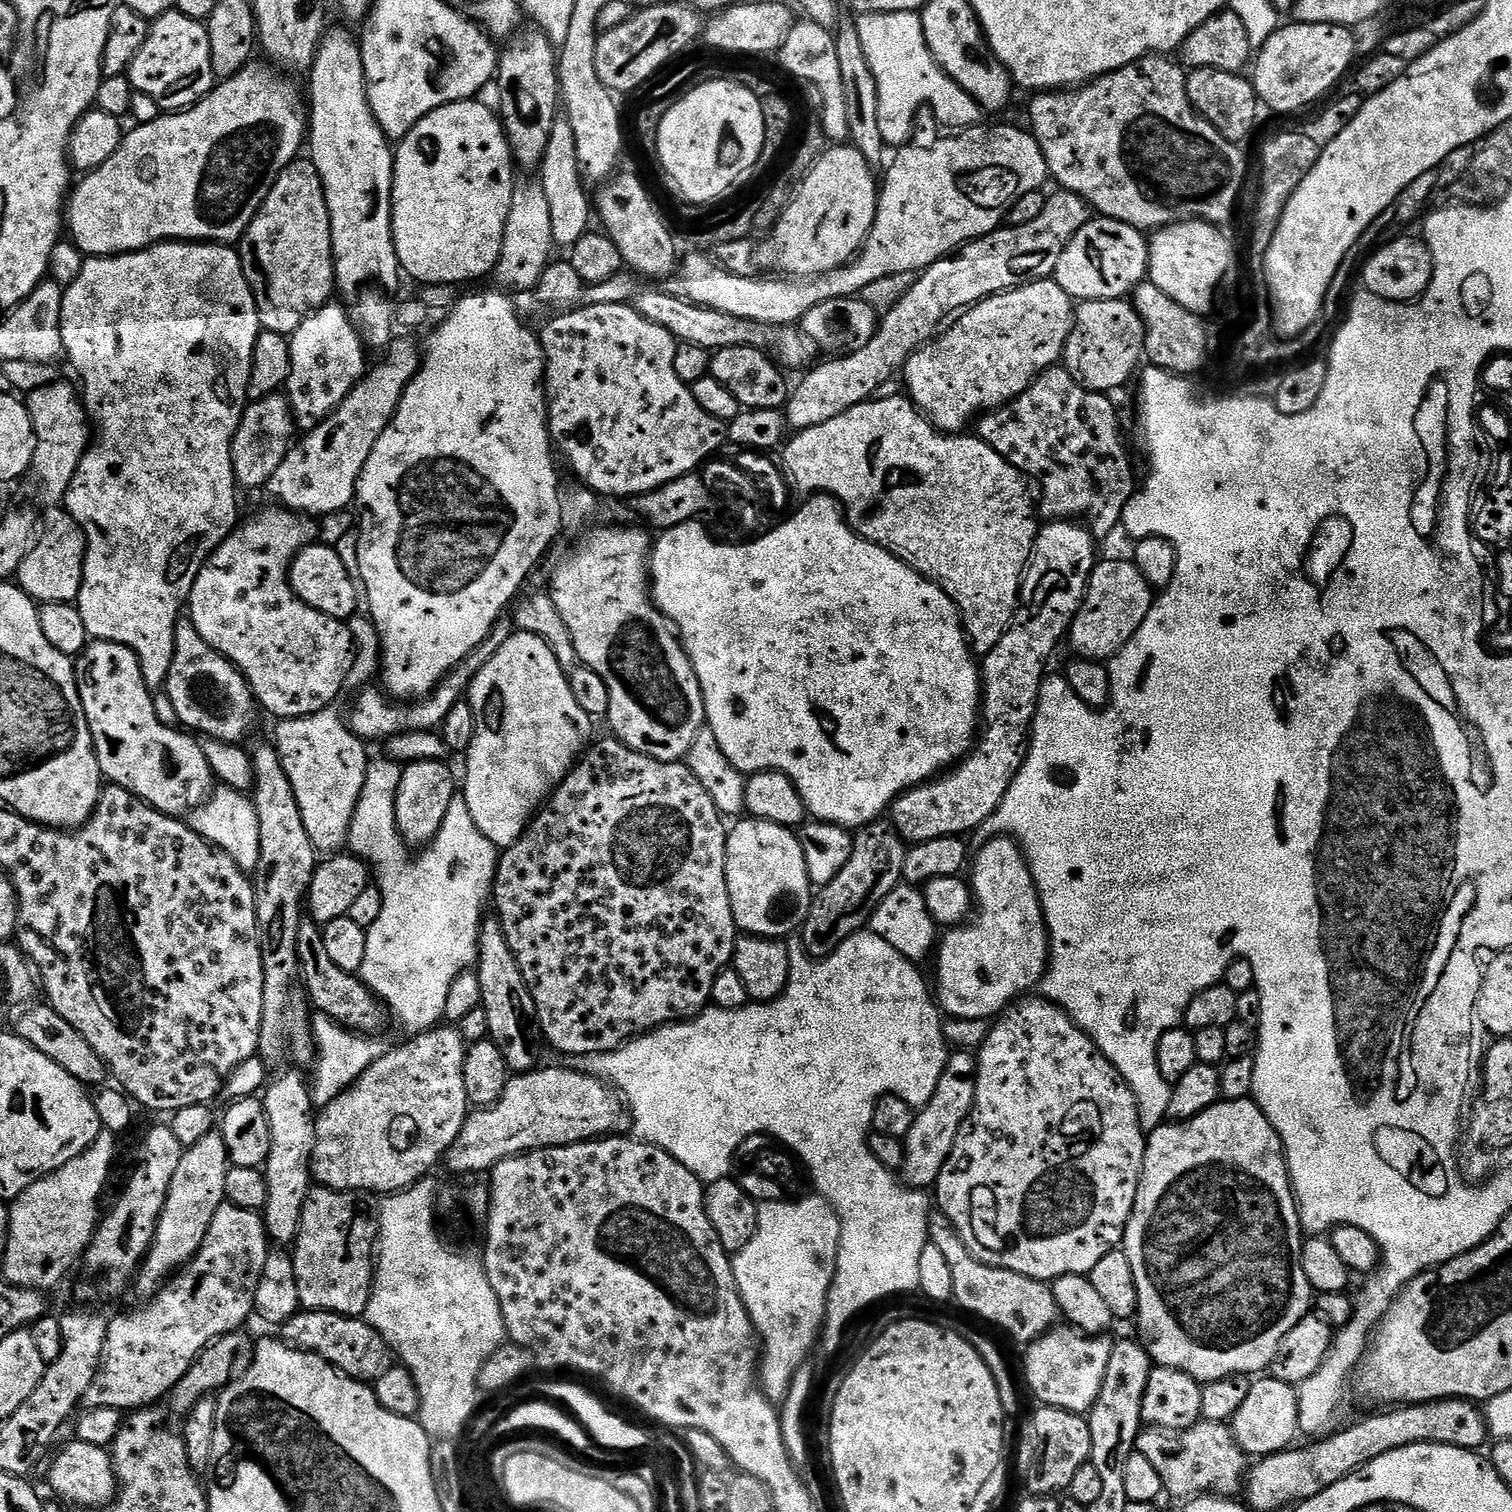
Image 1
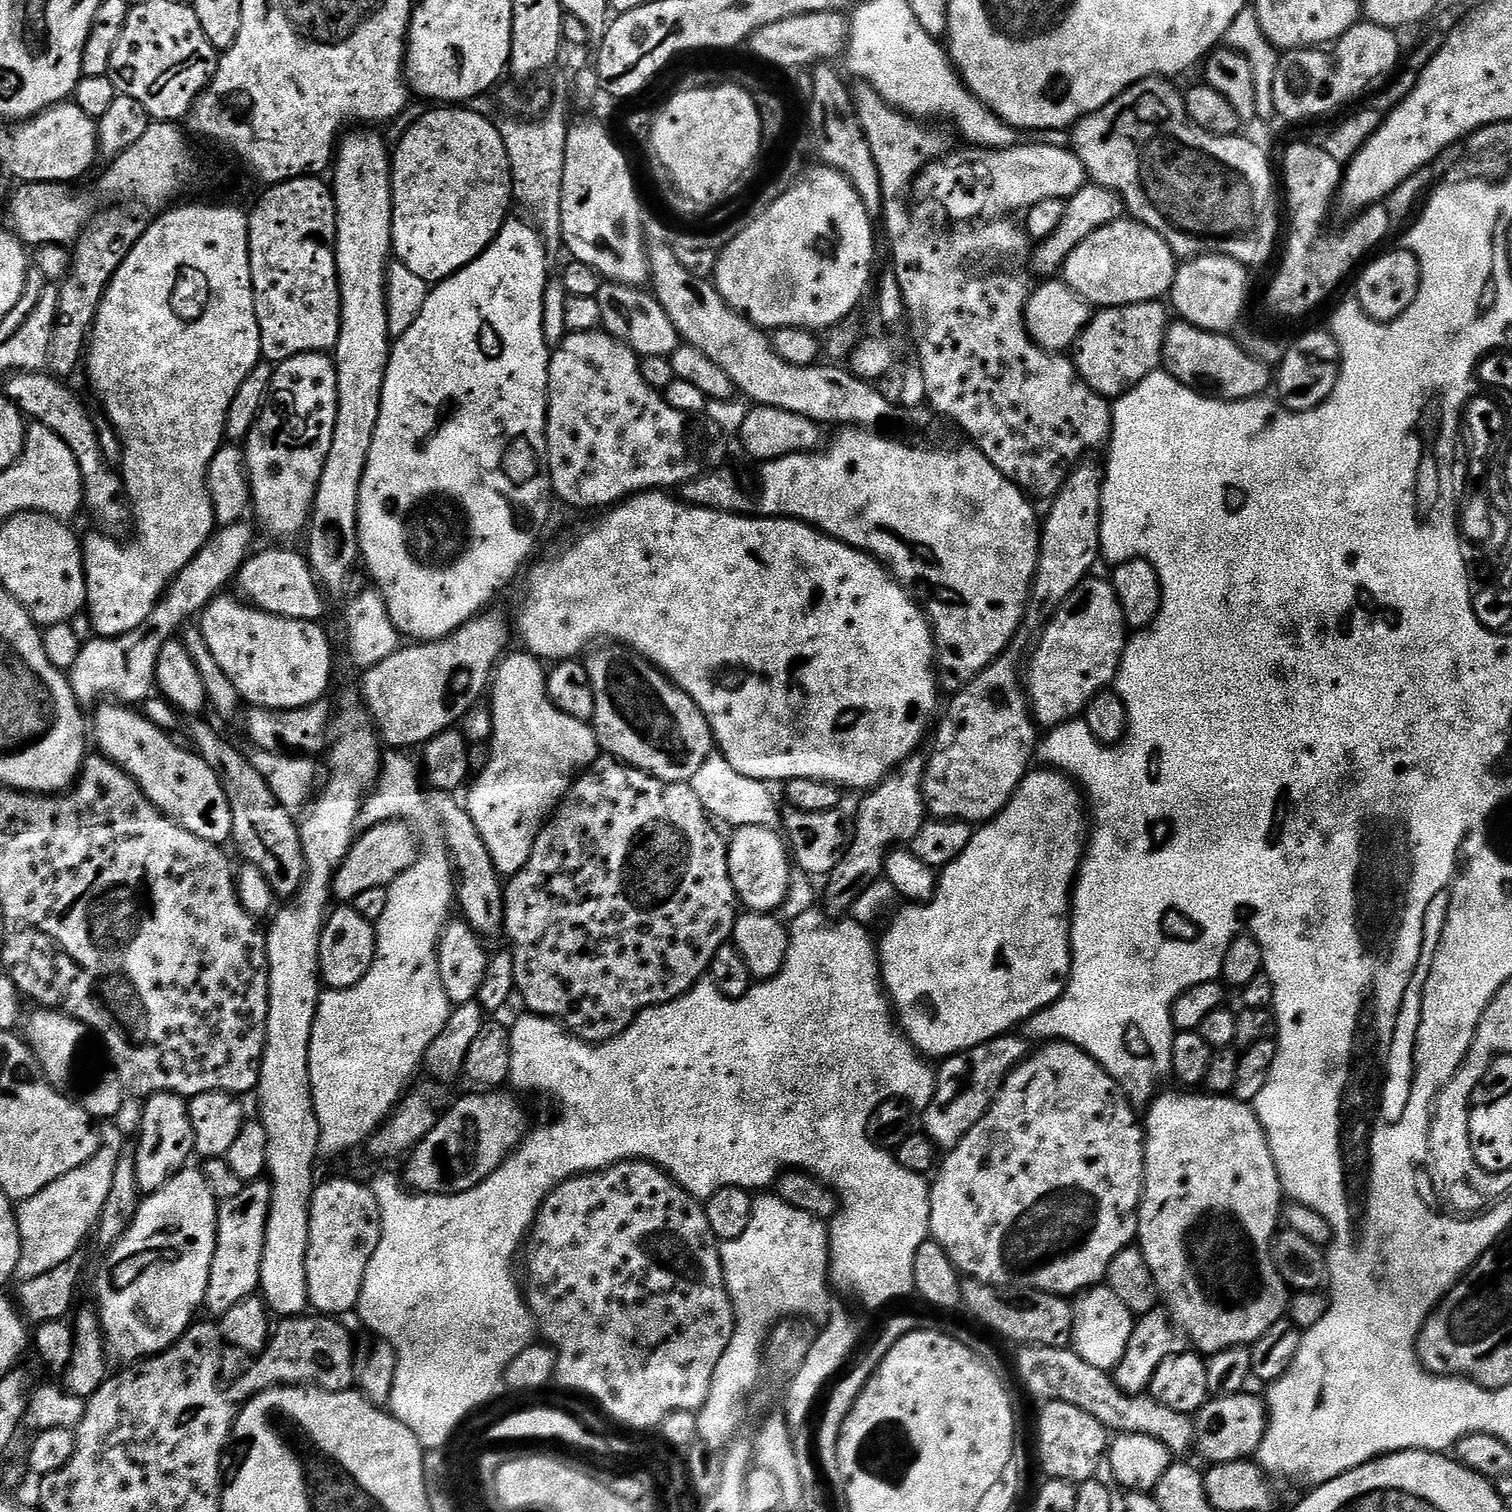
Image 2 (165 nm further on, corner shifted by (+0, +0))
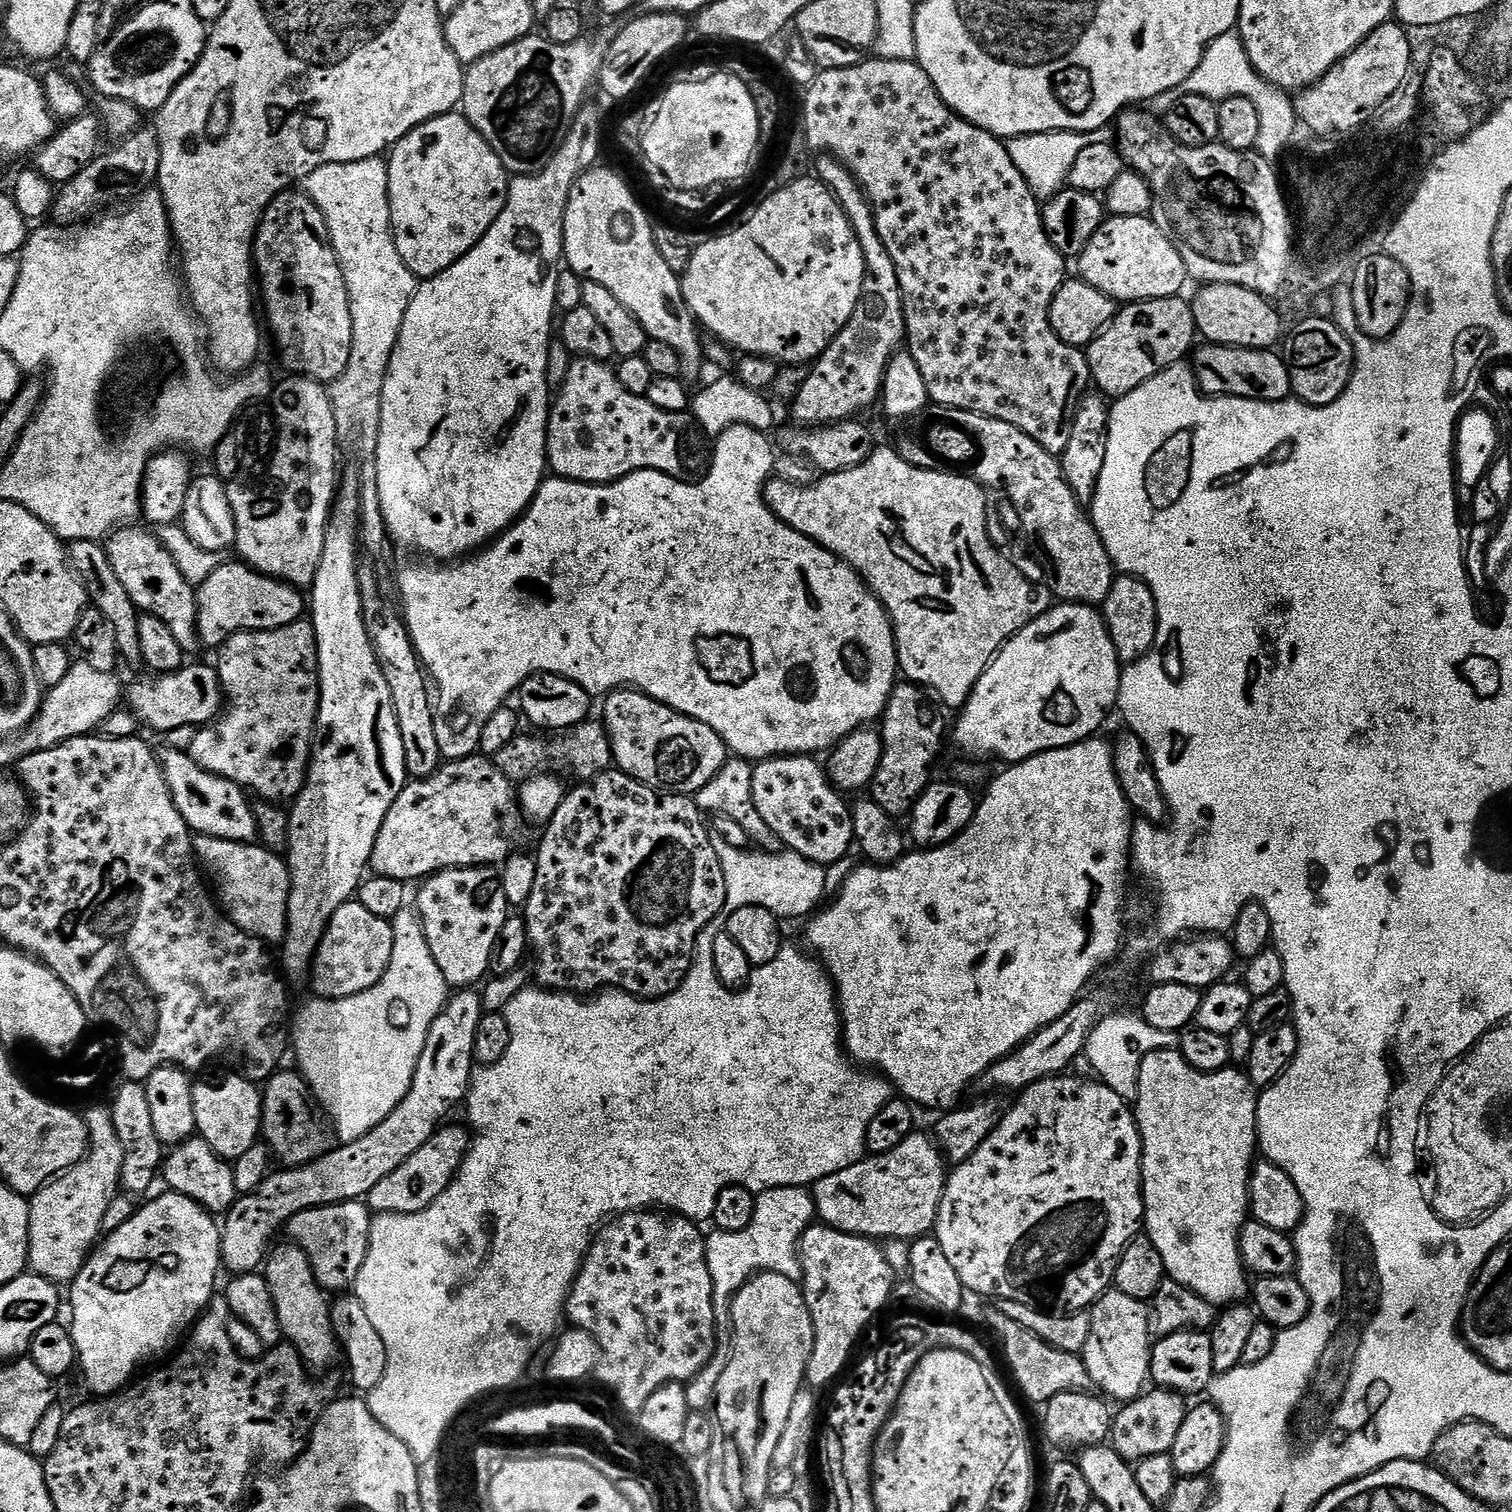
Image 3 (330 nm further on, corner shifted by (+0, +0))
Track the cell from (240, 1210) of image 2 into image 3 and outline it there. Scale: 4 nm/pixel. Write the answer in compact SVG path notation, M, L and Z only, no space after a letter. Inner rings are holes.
M460 990L453 996L456 997L449 1004L447 1001L440 1013L433 1016L410 1090L388 1117L362 1138L341 1143L336 1146L340 1148L333 1152L325 1151L309 1164L280 1170L284 1172L273 1171L264 1179L262 1186L258 1186L258 1190L243 1193L223 1213L220 1258L223 1267L227 1271L229 1268L229 1273L256 1272L265 1263L266 1253L273 1243L272 1235L279 1228L281 1231L294 1214L367 1197L368 1192L374 1190L382 1178L386 1178L386 1174L398 1170L398 1166L402 1166L414 1150L421 1148L445 1123L444 1115L459 1100L461 1103L465 1099L474 1071L474 1030L478 1030L482 1009L479 991Z

